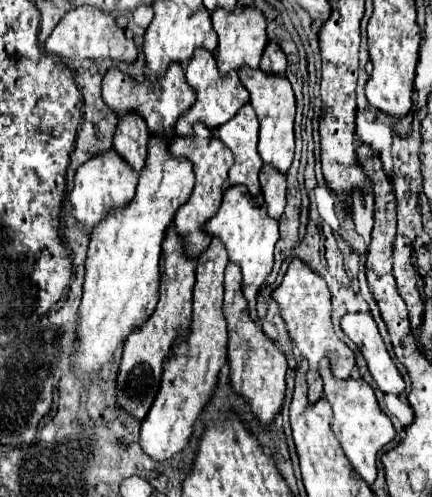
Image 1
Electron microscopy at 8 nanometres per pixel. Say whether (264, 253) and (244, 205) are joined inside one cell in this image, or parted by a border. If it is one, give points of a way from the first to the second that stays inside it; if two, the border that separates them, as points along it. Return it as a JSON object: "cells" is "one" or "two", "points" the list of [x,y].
{"cells":"one","points":[[256,239]]}

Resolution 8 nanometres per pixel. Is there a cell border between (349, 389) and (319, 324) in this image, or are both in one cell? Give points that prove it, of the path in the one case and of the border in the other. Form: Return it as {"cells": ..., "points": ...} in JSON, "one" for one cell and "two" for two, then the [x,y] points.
{"cells":"two","points":[[323,382],[319,373],[319,363],[325,357],[329,358],[331,371],[335,377],[340,377],[341,379],[350,377]]}

